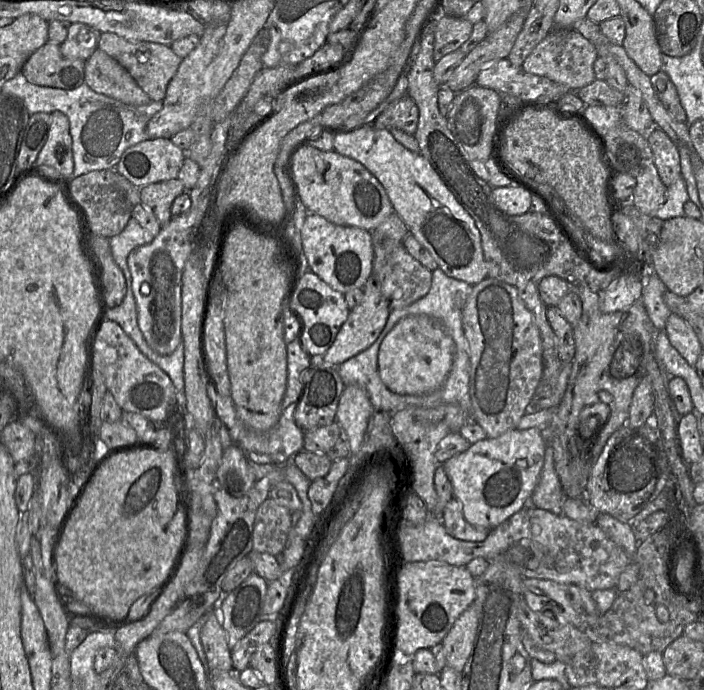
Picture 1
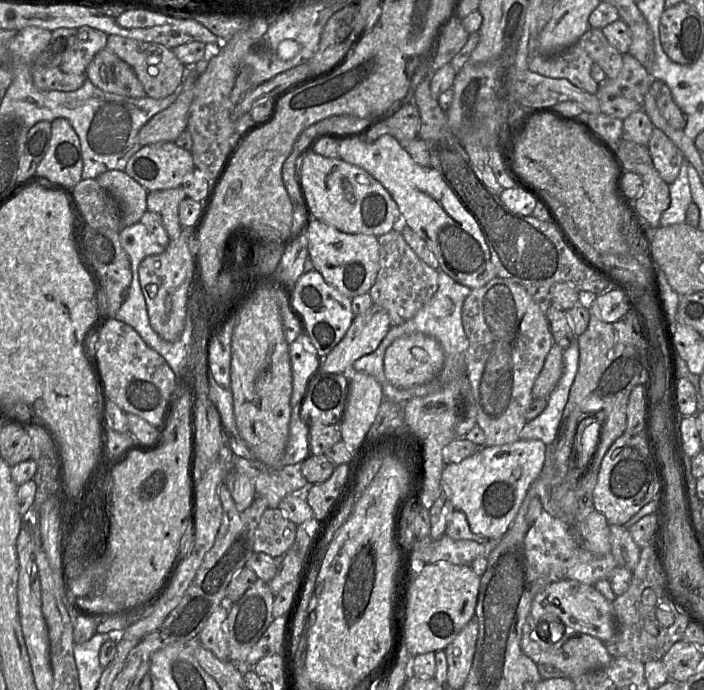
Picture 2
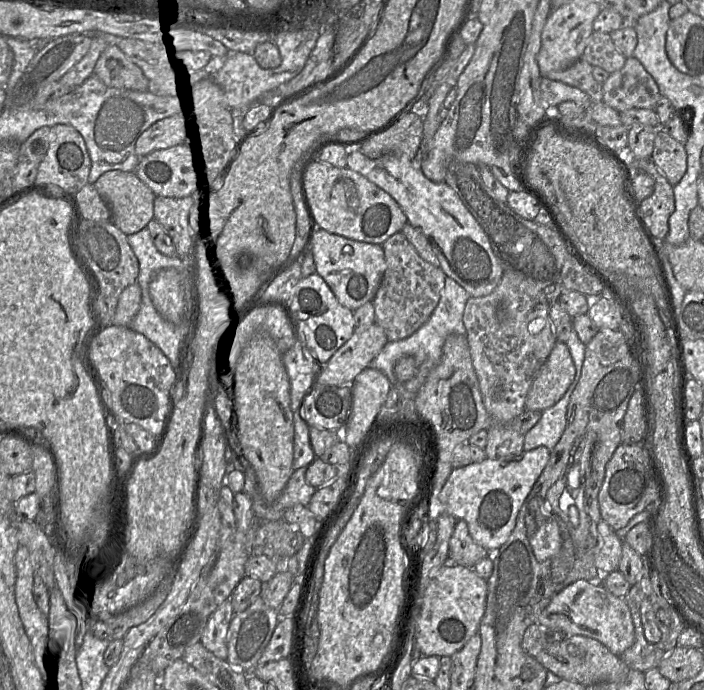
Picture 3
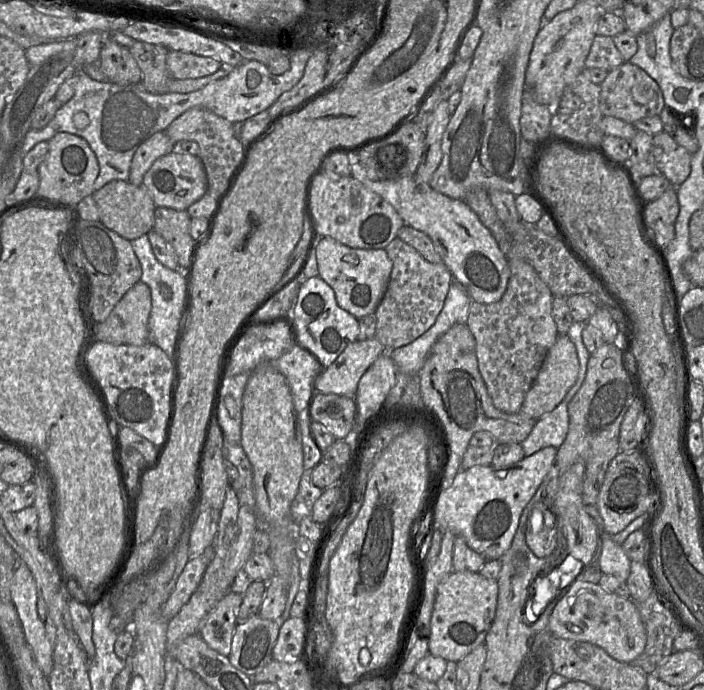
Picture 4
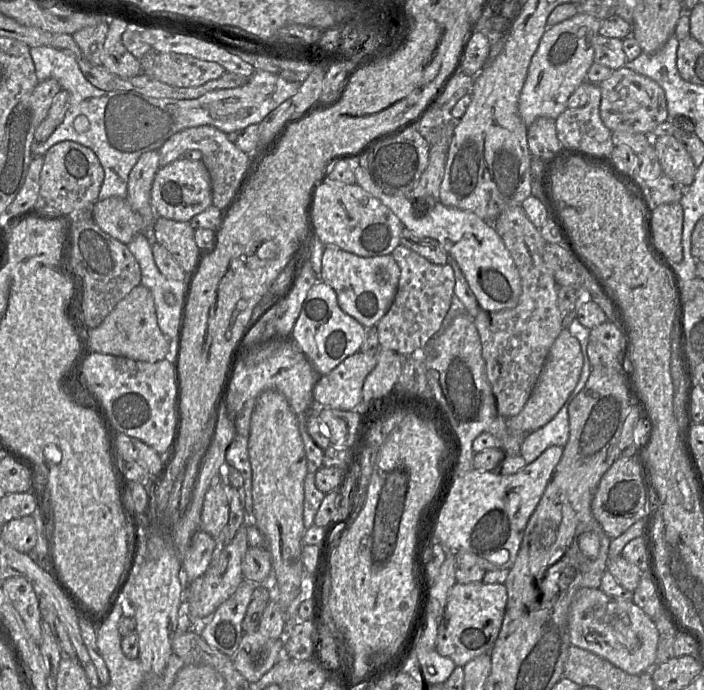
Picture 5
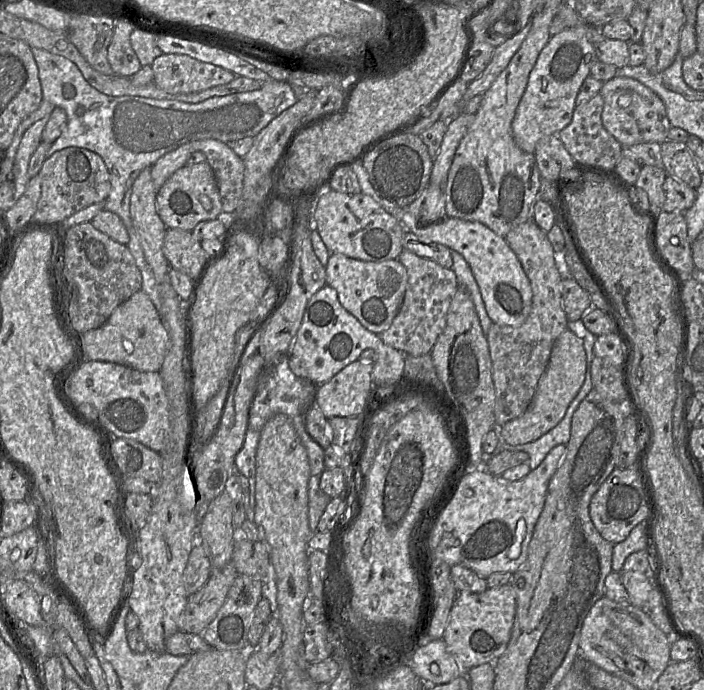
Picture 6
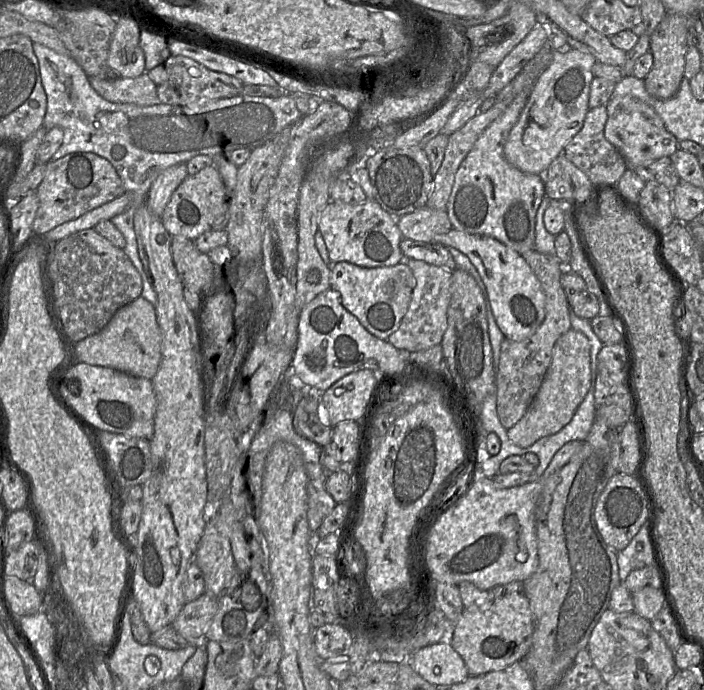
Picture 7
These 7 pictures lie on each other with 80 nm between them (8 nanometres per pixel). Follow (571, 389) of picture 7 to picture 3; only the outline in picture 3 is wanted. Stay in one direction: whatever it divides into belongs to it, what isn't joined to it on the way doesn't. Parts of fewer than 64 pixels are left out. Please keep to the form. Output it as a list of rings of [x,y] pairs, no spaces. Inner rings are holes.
[[[557,341],[536,375],[525,401],[525,410],[543,411],[556,404],[573,382],[576,369],[566,343]]]

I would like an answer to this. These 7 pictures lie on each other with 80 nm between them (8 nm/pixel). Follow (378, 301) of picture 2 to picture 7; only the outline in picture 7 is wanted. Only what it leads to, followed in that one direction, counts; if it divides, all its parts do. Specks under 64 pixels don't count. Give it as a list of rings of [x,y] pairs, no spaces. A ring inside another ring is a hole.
[[[405,259],[405,263],[411,269],[416,285],[399,328],[388,337],[387,341],[398,350],[418,352],[440,344],[443,338],[447,328],[453,271],[421,260]]]

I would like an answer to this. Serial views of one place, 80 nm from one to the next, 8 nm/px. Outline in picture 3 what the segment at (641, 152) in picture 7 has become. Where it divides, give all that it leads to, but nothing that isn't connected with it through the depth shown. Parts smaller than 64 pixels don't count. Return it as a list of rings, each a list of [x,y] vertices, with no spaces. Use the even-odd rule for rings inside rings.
[[[634,56],[602,84],[602,101],[617,112],[629,109],[654,110],[662,96],[653,77]]]

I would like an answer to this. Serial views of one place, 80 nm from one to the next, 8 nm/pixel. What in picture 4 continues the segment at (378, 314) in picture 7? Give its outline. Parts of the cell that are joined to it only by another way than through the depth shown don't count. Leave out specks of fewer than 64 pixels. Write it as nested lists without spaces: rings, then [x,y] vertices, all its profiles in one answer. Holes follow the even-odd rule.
[[[319,236],[314,244],[319,276],[333,289],[338,305],[360,319],[375,313],[390,279],[393,262],[384,249],[347,246],[332,237]]]

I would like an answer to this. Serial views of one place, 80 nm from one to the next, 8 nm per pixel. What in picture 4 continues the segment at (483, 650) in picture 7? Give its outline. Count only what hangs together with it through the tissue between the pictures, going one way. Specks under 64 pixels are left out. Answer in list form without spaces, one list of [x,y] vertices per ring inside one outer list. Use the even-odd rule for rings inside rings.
[[[452,571],[438,587],[430,620],[428,652],[458,662],[475,647],[485,643],[496,614],[498,583],[479,572]]]

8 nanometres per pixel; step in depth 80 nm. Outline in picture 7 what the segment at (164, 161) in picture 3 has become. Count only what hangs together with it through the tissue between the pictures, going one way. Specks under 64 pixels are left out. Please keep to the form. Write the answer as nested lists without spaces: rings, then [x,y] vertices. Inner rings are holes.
[[[214,165],[188,175],[177,187],[167,203],[161,221],[172,236],[182,236],[195,241],[210,230],[226,230],[228,222],[228,195],[223,179]]]

